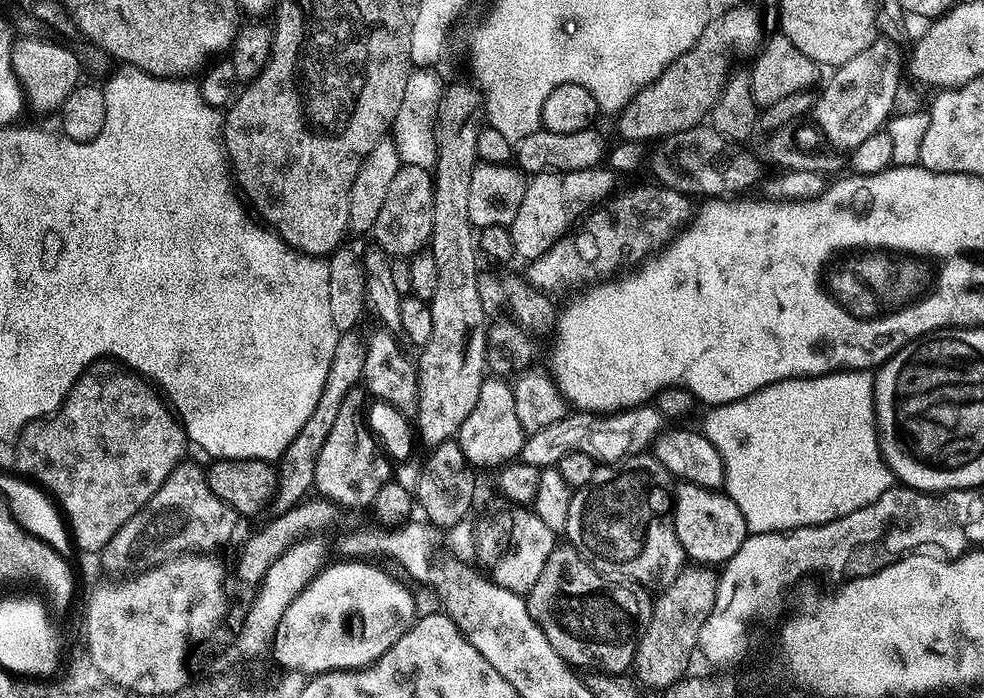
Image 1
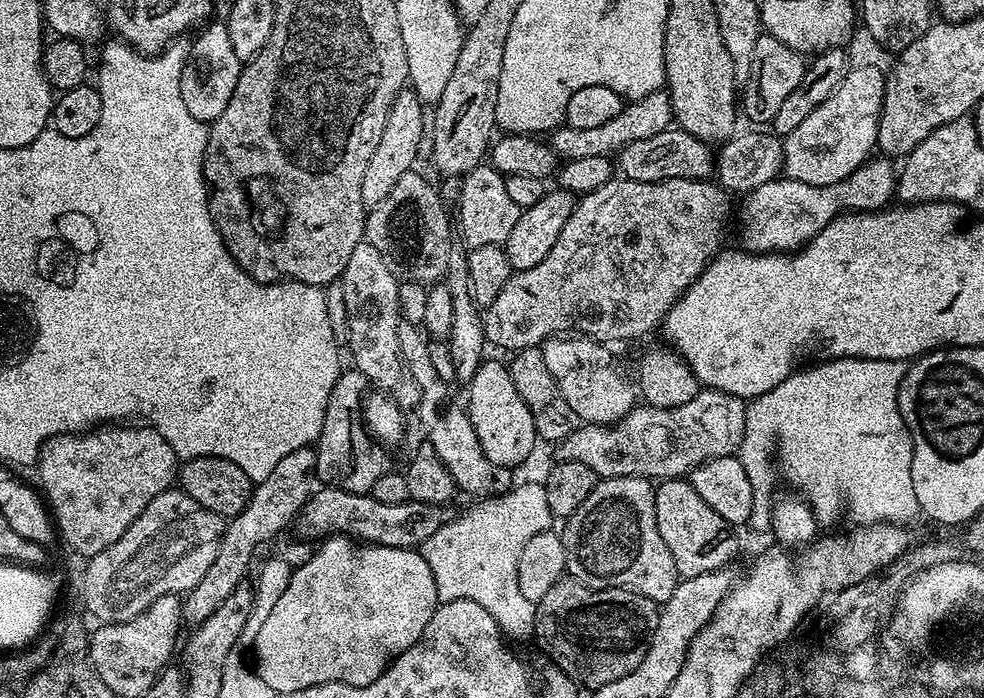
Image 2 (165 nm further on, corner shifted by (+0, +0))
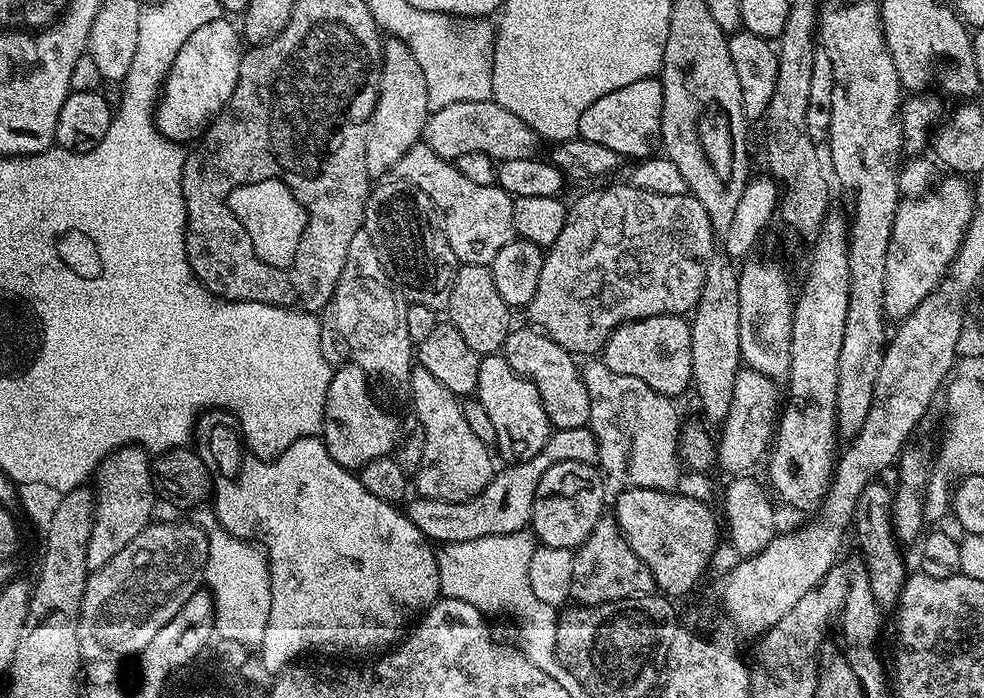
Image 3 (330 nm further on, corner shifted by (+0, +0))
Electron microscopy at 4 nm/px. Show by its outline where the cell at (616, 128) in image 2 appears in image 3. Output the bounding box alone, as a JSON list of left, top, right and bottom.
[422,99,541,162]

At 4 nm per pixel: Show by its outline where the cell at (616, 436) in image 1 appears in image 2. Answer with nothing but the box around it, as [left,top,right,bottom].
[559,388,747,481]

